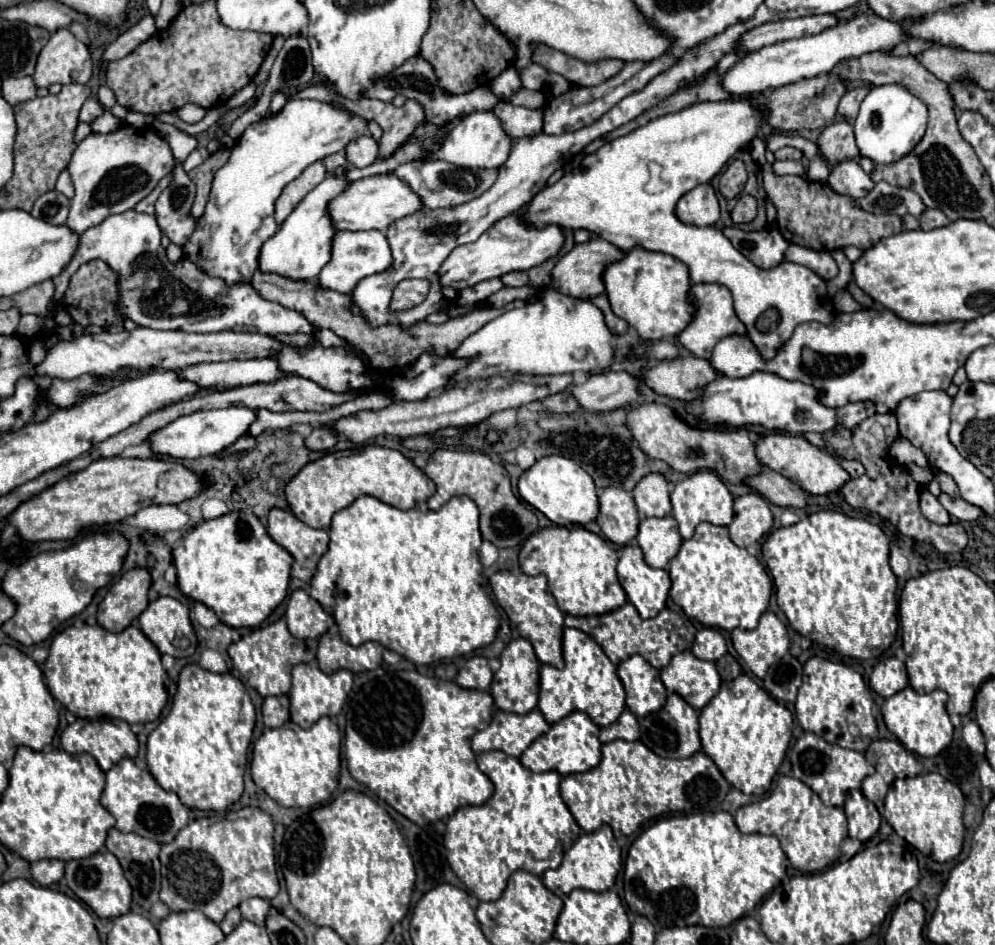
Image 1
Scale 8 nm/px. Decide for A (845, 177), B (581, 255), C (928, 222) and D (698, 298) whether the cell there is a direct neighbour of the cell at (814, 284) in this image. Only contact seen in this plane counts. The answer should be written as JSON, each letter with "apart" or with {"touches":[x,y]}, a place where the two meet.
{"A":"apart","B":{"touches":[611,243]},"C":"apart","D":{"touches":[732,300]}}

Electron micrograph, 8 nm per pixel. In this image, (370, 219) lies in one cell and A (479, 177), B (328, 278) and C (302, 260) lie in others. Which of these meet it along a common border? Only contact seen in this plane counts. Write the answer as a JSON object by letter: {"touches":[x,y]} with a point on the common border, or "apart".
{"A":{"touches":[409,188]},"B":{"touches":[362,230]},"C":{"touches":[328,205]}}

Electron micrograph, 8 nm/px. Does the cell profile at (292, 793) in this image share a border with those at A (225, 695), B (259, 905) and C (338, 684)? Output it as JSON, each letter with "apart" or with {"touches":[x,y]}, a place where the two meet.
{"A":{"touches":[250,752]},"B":"apart","C":{"touches":[314,723]}}

